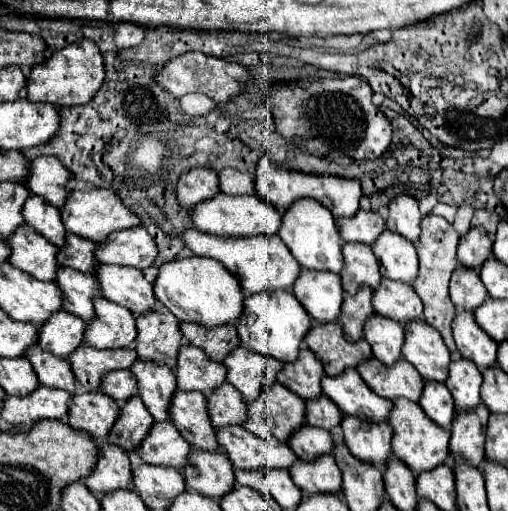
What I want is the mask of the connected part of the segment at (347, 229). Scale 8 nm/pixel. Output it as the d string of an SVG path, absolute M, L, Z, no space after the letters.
M359 210L353 218L341 218L337 220L337 224L339 224L339 234L345 242L373 244L377 236L381 236L381 232L385 230L385 220L373 210L369 212Z

